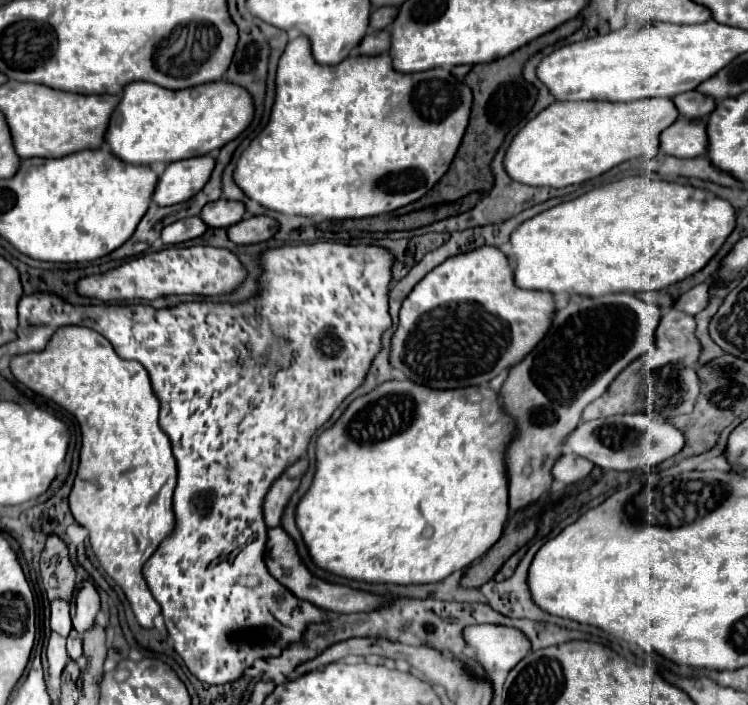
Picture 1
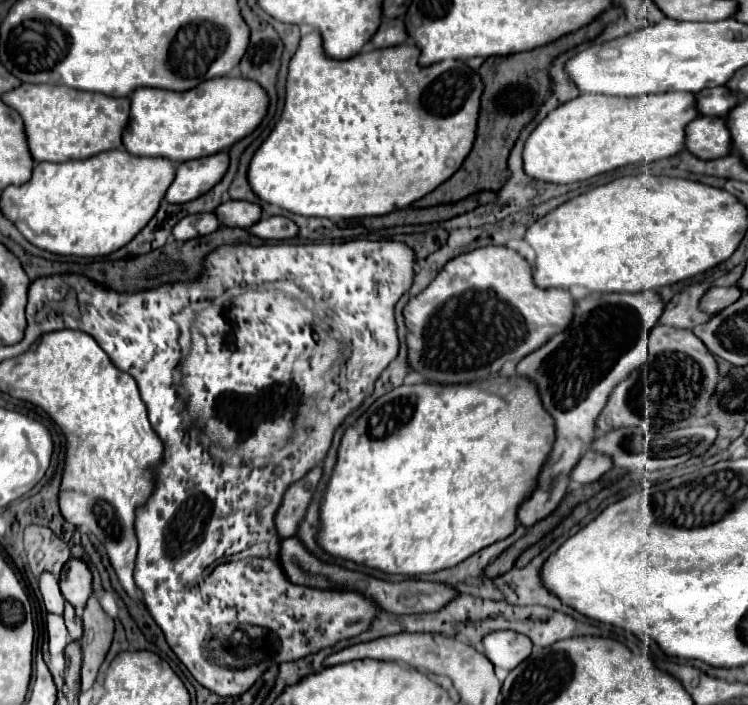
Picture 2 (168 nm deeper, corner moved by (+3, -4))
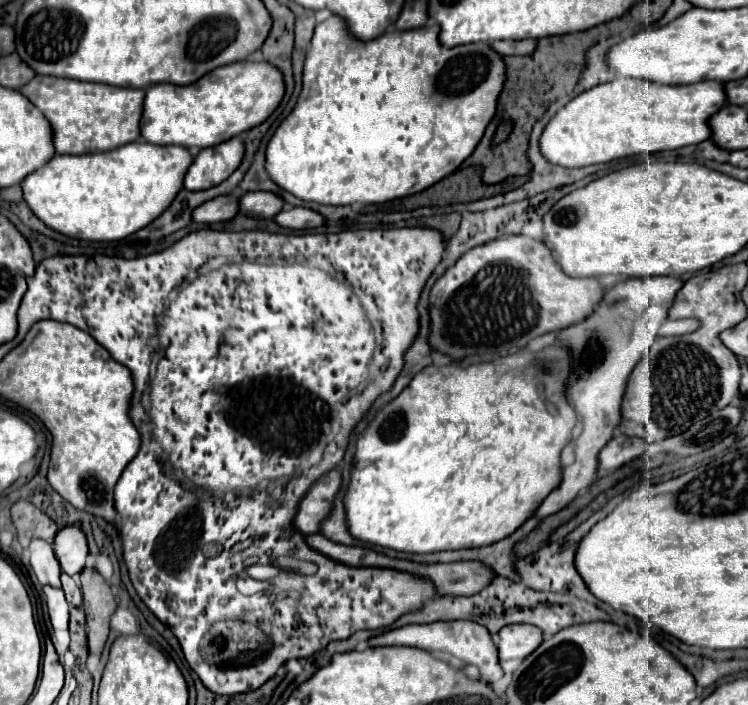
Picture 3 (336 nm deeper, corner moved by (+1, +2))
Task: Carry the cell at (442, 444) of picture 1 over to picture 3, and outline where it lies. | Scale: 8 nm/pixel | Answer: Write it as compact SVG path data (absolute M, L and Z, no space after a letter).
M548 346L540 352L520 350L512 356L498 358L496 362L472 364L468 368L458 368L450 364L444 368L428 366L420 370L394 400L390 400L386 406L380 408L376 418L356 438L354 466L350 472L348 492L344 496L348 532L360 542L390 548L396 552L412 552L412 554L478 548L510 536L536 512L536 508L540 506L540 500L544 500L544 496L548 496L548 492L552 492L552 488L560 484L560 450L572 440L572 430L578 422L578 414L564 400L564 380L568 378L568 374L570 374L570 356L566 348L560 348L560 346Z

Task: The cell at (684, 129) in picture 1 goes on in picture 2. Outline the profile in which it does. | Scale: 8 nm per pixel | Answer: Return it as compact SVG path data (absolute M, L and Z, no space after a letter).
M698 116L686 126L686 150L698 158L722 158L732 150L726 118Z

